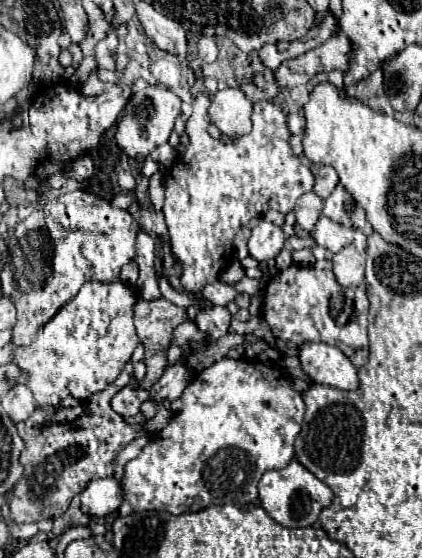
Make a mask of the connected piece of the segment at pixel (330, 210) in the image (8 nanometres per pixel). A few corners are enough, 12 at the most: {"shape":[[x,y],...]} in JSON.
{"shape":[[338,183],[324,201],[322,215],[350,227],[358,205]]}

